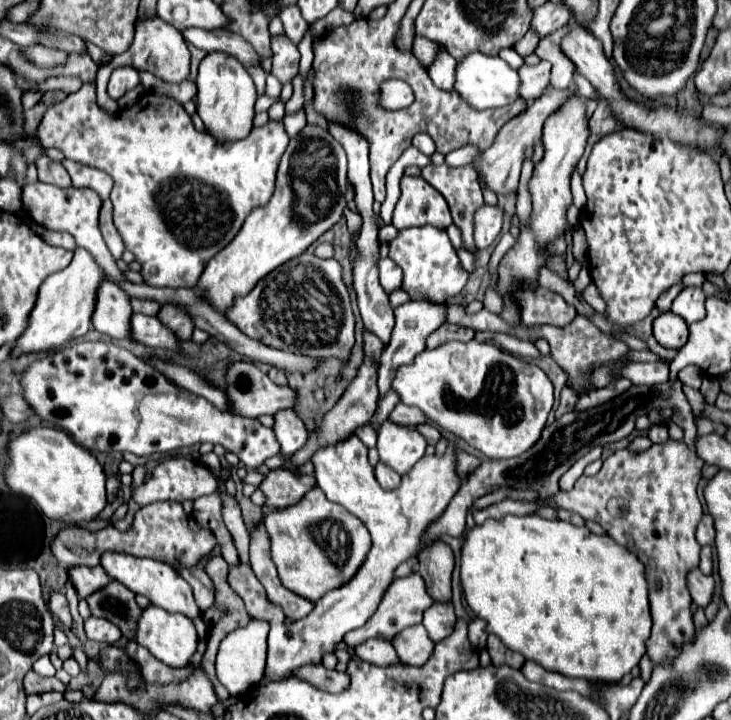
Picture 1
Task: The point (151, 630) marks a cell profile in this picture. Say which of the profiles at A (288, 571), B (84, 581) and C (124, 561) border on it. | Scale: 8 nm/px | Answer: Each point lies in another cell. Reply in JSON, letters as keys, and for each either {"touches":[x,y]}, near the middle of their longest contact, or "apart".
{"A":"apart","B":"apart","C":{"touches":[171,612]}}

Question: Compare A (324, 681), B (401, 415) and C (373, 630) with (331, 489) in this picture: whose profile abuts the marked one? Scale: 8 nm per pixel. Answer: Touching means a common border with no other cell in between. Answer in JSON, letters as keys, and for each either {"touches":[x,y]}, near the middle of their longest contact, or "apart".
{"A":{"touches":[304,665]},"B":"apart","C":{"touches":[374,611]}}

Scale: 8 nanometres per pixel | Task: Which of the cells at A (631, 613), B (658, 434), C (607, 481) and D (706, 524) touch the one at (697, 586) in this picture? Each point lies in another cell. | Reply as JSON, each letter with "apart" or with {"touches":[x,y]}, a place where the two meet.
{"A":"apart","B":"apart","C":{"touches":[686,583]},"D":"apart"}

